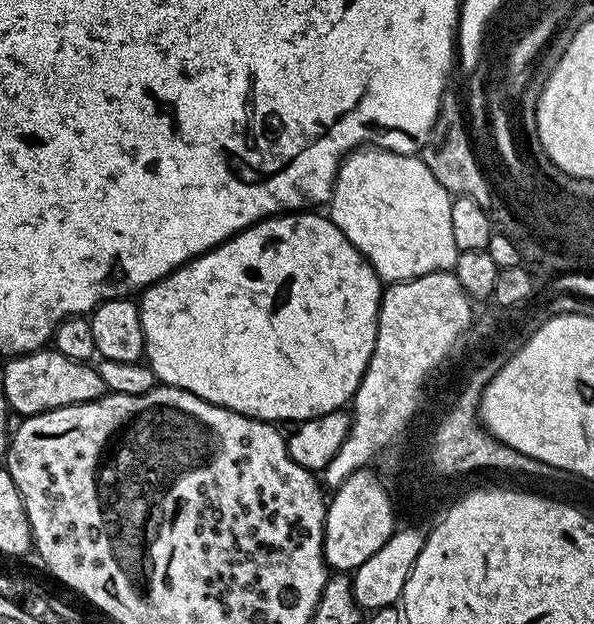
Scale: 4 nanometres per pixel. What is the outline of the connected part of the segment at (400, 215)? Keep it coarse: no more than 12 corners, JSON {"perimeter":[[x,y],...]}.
{"perimeter":[[362,147],[327,216],[382,282],[456,270],[451,194]]}

